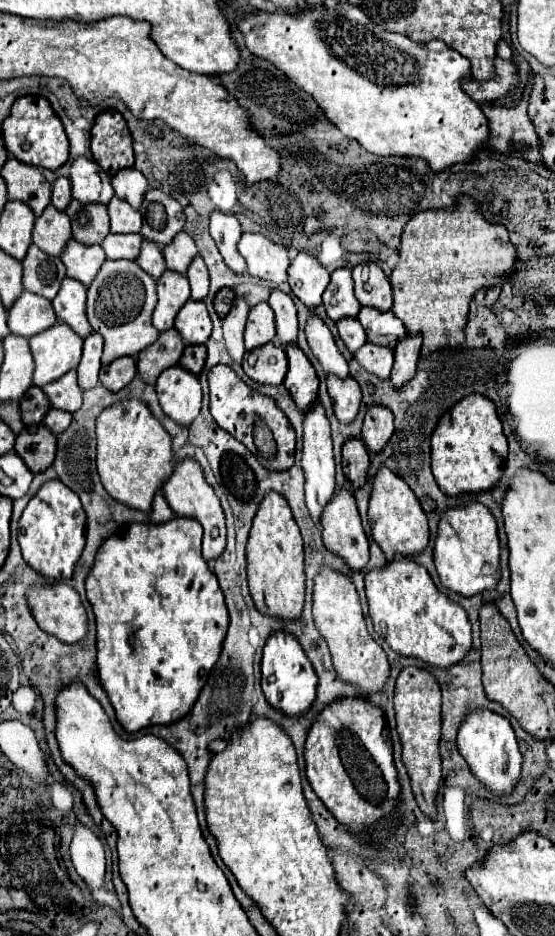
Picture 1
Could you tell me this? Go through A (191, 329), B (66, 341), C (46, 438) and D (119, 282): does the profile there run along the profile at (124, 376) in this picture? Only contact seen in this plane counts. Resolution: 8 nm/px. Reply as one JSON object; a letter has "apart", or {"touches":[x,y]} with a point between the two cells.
{"A":"apart","B":"apart","C":"apart","D":{"touches":[119,358]}}

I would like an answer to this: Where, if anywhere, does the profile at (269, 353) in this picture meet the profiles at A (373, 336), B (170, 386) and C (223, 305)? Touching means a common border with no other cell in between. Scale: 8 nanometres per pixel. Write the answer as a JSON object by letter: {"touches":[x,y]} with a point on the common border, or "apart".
{"A":"apart","B":"apart","C":"apart"}

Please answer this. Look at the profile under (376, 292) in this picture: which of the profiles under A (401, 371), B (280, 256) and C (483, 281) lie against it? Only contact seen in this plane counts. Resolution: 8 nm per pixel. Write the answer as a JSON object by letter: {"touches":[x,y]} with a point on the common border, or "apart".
{"A":"apart","B":"apart","C":{"touches":[391,289]}}

